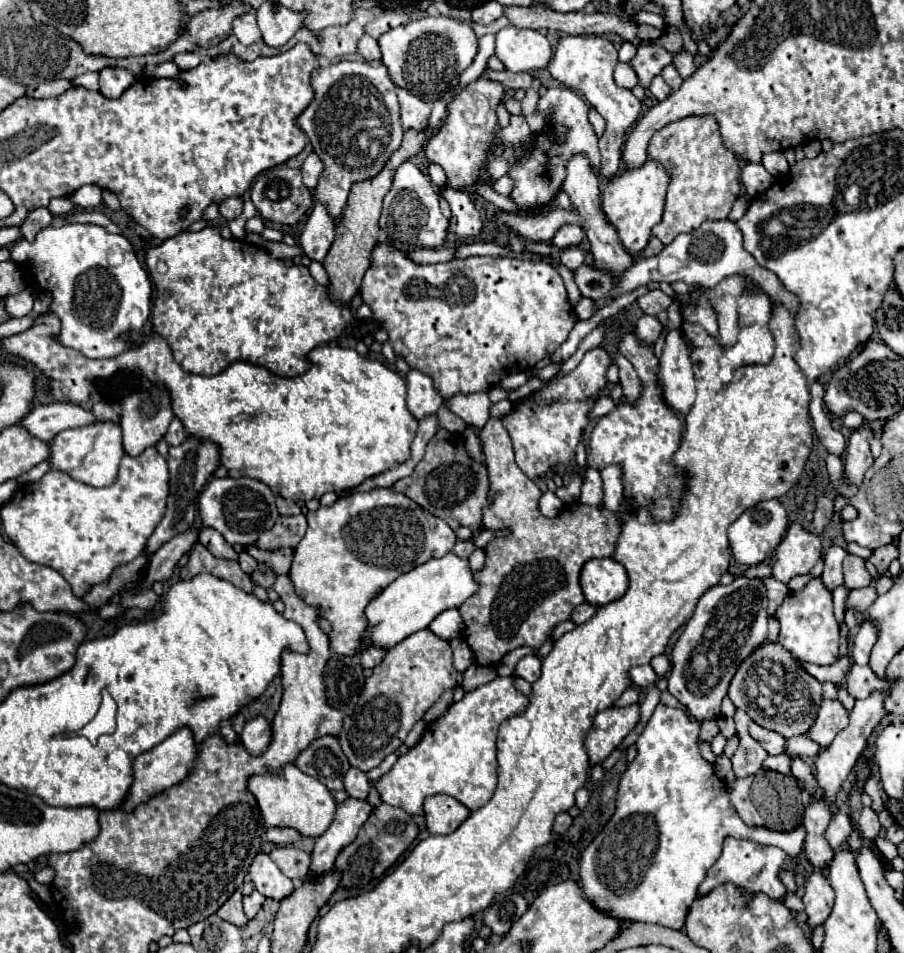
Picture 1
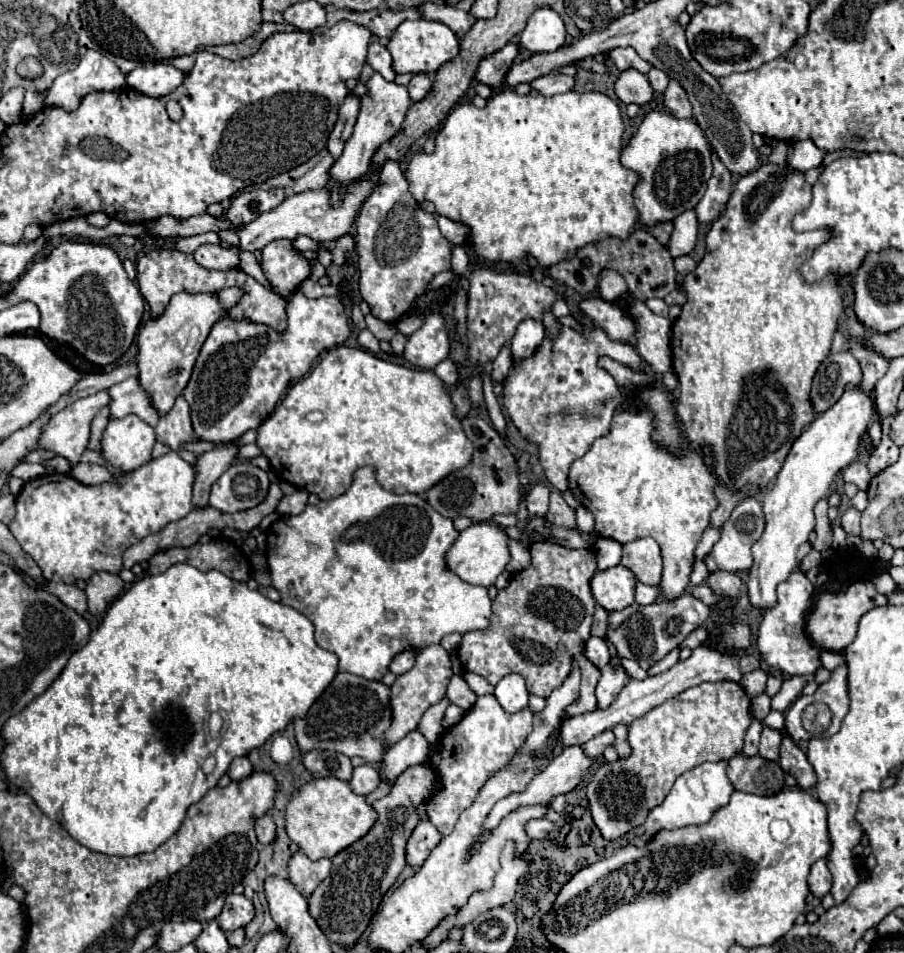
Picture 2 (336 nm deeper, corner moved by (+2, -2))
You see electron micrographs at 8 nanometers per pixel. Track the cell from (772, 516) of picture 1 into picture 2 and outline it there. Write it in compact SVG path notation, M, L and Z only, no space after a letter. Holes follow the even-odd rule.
M746 498L734 508L722 526L720 540L712 548L720 570L744 572L752 566L752 544L762 536L764 524L764 510L756 498Z

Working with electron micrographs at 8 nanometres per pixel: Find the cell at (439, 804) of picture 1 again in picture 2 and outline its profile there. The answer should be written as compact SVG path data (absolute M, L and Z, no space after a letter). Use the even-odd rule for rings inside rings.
M420 820L420 824L414 828L406 846L408 864L414 868L420 868L420 864L428 858L428 854L438 846L440 840L442 840L442 834L438 832L438 828L434 828L434 824L430 824L428 820Z

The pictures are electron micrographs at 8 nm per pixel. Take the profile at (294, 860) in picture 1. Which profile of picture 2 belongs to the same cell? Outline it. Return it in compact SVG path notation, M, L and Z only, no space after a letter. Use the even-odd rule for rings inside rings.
M294 852L292 858L288 860L288 880L300 888L306 896L310 896L316 886L328 876L330 872L330 860L310 860L304 852Z

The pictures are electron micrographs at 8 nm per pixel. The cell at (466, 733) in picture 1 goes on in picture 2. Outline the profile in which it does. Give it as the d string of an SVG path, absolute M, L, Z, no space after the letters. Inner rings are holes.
M478 696L476 704L466 710L462 720L450 726L436 742L436 752L430 758L430 768L436 770L438 790L424 802L430 822L446 836L458 822L462 810L466 810L478 796L482 784L492 772L506 766L514 748L526 740L532 728L532 712L528 708L520 712L506 712L496 696Z

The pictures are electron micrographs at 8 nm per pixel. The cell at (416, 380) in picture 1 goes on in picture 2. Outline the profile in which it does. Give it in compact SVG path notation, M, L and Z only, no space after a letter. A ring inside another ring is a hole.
M440 314L428 316L424 326L414 332L404 348L404 358L420 368L434 370L444 358L448 358L448 330Z

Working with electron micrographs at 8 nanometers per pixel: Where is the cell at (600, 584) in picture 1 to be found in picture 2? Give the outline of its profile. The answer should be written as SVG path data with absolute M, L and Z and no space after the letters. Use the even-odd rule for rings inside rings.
M622 564L596 572L590 580L594 600L608 612L622 610L634 602L636 576Z

